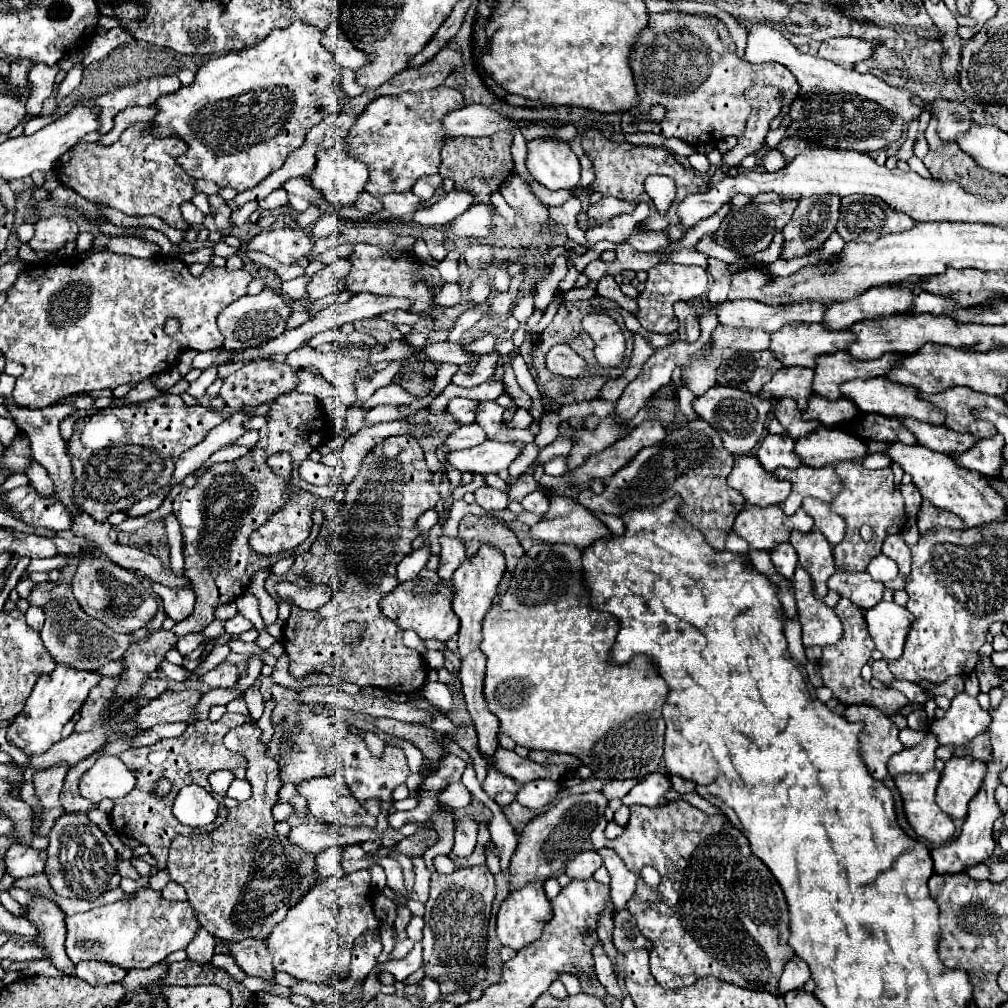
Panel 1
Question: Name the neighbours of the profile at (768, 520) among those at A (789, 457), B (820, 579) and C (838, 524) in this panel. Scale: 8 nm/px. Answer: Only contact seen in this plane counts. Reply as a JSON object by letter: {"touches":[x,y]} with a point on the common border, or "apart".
{"A":"apart","B":{"touches":[799,531]},"C":{"touches":[809,515]}}

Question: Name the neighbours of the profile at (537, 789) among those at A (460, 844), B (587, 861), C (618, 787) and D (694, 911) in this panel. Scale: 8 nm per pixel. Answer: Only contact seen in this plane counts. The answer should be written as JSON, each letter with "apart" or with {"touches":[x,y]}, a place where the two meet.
{"A":"apart","B":"apart","C":"apart","D":"apart"}

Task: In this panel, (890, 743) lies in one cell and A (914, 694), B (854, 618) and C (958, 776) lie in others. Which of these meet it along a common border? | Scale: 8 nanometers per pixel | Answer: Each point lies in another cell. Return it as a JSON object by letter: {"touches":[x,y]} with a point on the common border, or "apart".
{"A":"apart","B":{"touches":[870,706]},"C":"apart"}

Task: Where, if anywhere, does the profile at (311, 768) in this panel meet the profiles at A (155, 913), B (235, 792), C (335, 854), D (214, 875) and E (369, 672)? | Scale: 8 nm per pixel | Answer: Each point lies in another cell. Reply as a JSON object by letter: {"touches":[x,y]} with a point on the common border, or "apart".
{"A":"apart","B":"apart","C":"apart","D":{"touches":[278,777]},"E":"apart"}

